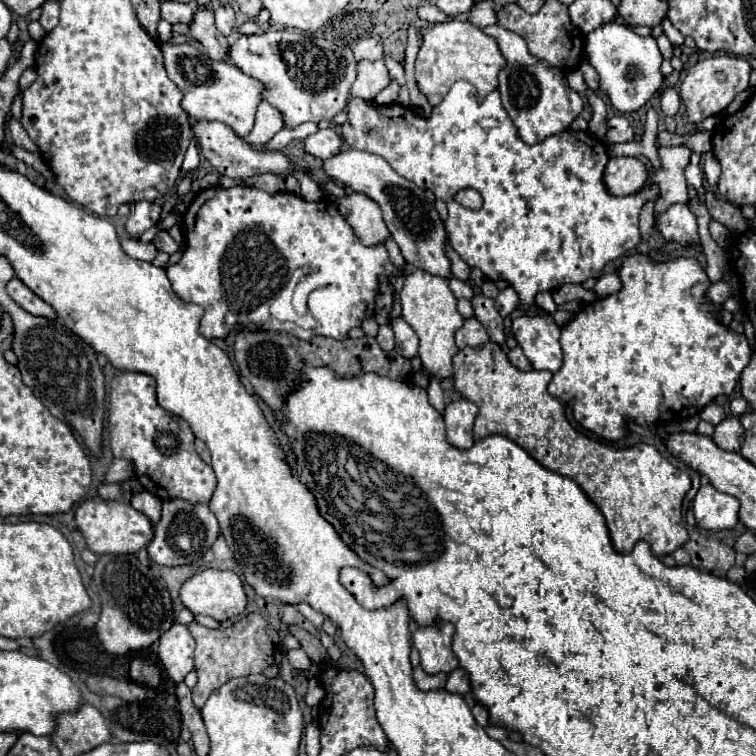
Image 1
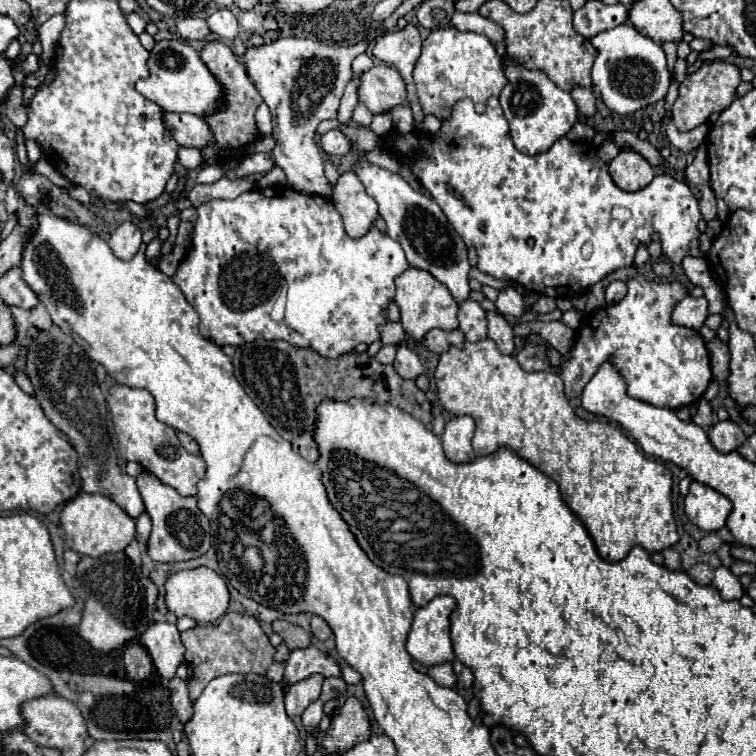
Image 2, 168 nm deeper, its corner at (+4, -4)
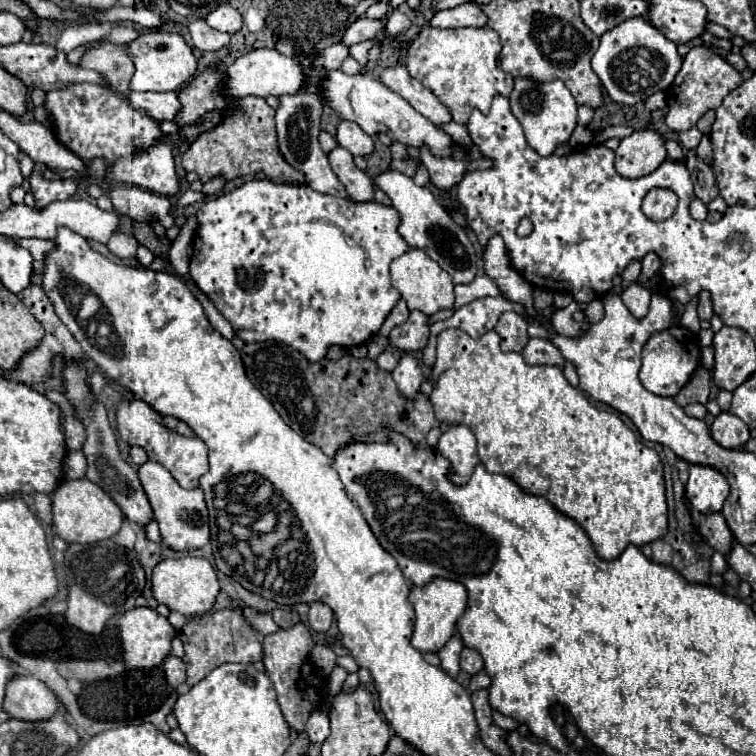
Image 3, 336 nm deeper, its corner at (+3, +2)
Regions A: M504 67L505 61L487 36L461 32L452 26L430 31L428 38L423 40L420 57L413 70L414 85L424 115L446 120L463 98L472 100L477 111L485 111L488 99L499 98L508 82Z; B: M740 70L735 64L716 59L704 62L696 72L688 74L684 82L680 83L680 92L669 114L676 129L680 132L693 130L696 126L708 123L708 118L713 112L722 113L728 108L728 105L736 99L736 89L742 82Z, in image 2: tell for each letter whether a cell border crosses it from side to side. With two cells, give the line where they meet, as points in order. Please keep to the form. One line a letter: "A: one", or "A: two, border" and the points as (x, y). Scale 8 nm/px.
A: one
B: one

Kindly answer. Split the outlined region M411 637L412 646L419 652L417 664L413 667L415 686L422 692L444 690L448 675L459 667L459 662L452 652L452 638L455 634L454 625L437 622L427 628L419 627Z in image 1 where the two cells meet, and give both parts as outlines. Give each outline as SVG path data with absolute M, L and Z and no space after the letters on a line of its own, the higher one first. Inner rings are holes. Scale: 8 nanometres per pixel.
M437 622L434 626L427 628L419 627L411 637L412 646L419 652L417 664L422 667L422 670L427 674L443 674L449 675L453 670L459 667L459 662L452 652L452 638L455 634L454 625L447 622Z
M419 664L413 667L413 679L415 686L422 692L444 690L448 675L439 672L439 674L427 674L422 670Z

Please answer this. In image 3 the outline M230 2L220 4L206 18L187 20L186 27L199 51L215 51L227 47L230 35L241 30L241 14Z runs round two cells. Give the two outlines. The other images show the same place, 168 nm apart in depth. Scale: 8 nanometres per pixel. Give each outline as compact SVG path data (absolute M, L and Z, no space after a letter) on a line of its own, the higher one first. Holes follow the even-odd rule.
M230 2L220 4L219 7L206 16L206 21L214 30L233 34L241 30L241 14Z
M206 18L187 20L185 23L193 44L199 51L220 50L230 43L229 33L214 30L212 26L209 26Z

